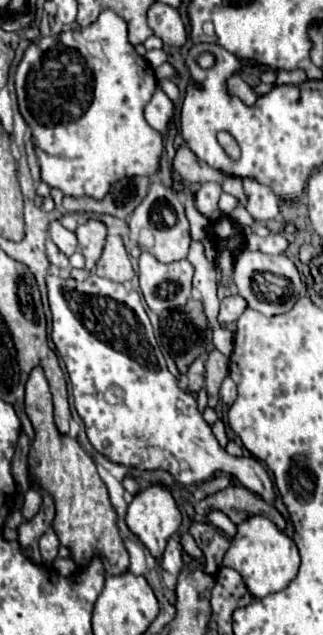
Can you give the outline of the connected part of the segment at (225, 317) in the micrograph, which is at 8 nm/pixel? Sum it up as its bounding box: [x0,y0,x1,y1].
[218,294,246,324]

